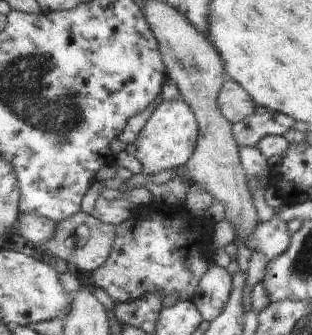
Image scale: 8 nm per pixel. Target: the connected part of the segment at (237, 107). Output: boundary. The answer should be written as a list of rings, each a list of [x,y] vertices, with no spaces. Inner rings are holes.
[[[227,79],[217,98],[219,110],[227,120],[238,123],[255,114],[258,104],[239,82]]]

